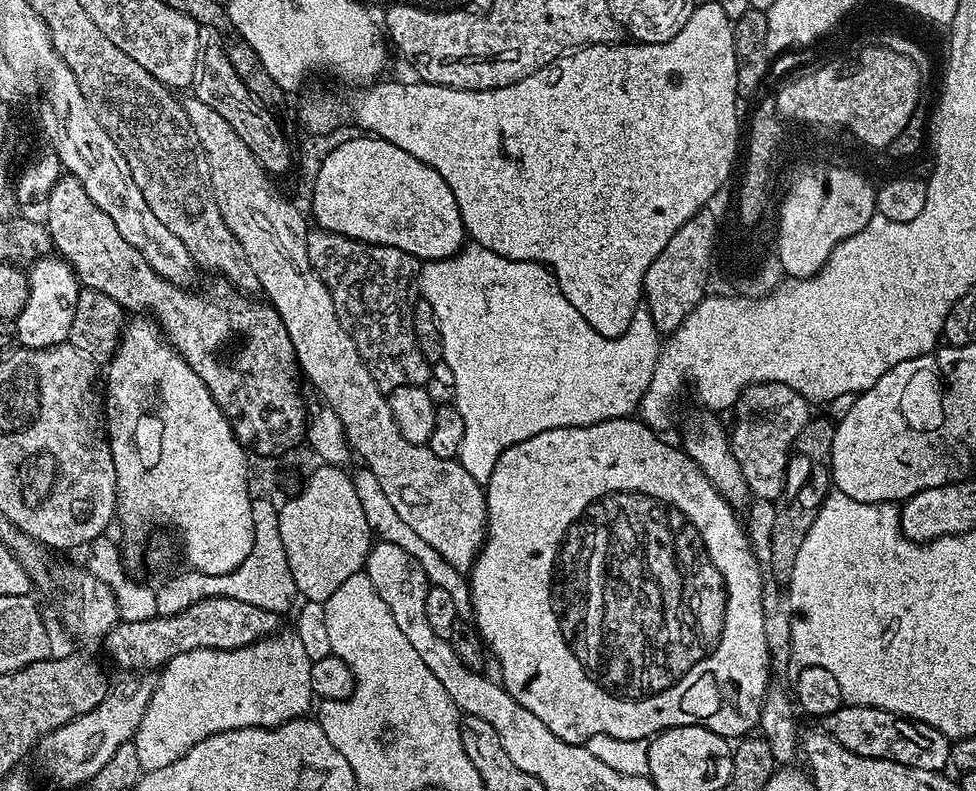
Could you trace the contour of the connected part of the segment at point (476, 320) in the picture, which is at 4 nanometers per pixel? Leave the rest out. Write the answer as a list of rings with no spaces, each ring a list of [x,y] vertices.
[[[475,242],[469,243],[467,246],[460,249],[455,256],[450,258],[442,258],[441,260],[429,260],[420,268],[420,279],[418,281],[418,292],[426,303],[432,307],[432,316],[436,319],[436,328],[440,331],[440,348],[444,351],[444,364],[448,367],[448,372],[452,375],[452,388],[456,391],[456,398],[454,398],[454,405],[462,414],[462,421],[465,422],[465,436],[461,440],[461,446],[459,450],[458,459],[462,467],[466,470],[466,474],[470,474],[470,478],[474,478],[477,482],[484,486],[487,485],[490,474],[494,470],[494,466],[498,462],[498,458],[504,453],[510,446],[514,446],[518,442],[522,442],[526,438],[534,438],[534,434],[542,434],[546,430],[554,430],[555,428],[577,428],[578,426],[586,426],[587,424],[597,424],[603,420],[617,420],[623,416],[631,417],[633,413],[639,409],[642,398],[646,394],[646,390],[650,386],[650,378],[654,374],[654,366],[658,362],[660,357],[660,350],[662,347],[662,333],[656,324],[652,320],[652,315],[649,314],[647,307],[637,307],[634,318],[630,322],[630,326],[620,335],[618,338],[608,340],[602,334],[598,334],[598,330],[594,330],[590,326],[590,322],[586,322],[586,318],[582,318],[582,314],[578,314],[578,310],[574,310],[574,306],[570,306],[570,302],[566,298],[566,294],[562,294],[562,290],[558,286],[556,281],[556,275],[553,274],[551,268],[544,267],[543,264],[537,264],[534,260],[511,260],[506,258],[502,254],[494,254],[494,250],[486,250],[482,245]]]

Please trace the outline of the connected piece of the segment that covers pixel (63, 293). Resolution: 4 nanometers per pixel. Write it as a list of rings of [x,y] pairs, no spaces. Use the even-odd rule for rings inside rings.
[[[56,254],[36,260],[27,269],[26,275],[28,291],[22,310],[14,321],[14,340],[17,340],[20,348],[56,348],[68,339],[70,322],[74,322],[74,306],[82,285],[67,260]]]

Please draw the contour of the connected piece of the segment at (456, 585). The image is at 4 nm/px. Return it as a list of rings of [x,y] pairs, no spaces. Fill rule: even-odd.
[[[362,466],[358,468],[358,471],[353,471],[351,477],[354,490],[356,490],[371,531],[383,543],[401,546],[402,550],[406,550],[408,555],[415,558],[422,566],[429,585],[443,588],[446,592],[449,592],[455,602],[457,613],[462,616],[469,615],[471,613],[471,596],[468,592],[467,579],[463,576],[463,573],[459,569],[450,566],[428,542],[424,542],[422,538],[419,538],[418,534],[411,530],[406,522],[402,521],[402,518],[398,516],[398,512],[394,510],[394,506],[390,503],[388,496],[386,496],[386,492],[379,485],[378,478],[375,477],[373,471]]]

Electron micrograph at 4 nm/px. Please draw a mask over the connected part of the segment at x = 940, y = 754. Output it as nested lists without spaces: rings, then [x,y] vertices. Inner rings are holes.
[[[844,704],[834,714],[823,717],[822,731],[834,738],[838,746],[846,746],[846,750],[862,754],[862,758],[893,760],[902,766],[930,772],[944,772],[950,764],[950,741],[941,732],[881,708]]]

